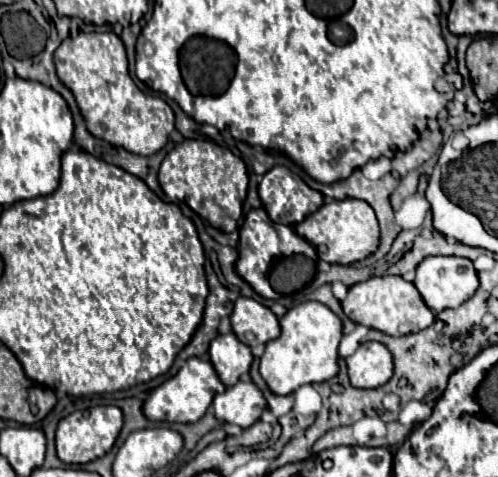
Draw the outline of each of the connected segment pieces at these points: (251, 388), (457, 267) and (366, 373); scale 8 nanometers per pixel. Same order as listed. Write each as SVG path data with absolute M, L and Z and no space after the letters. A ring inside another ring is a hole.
M239 380L235 386L215 396L213 408L219 422L249 428L261 418L263 410L267 410L267 400L251 380Z
M429 256L417 266L417 276L413 280L417 290L421 292L425 304L435 312L443 312L447 308L457 308L467 302L479 288L479 276L471 260L457 256Z
M365 342L353 356L347 356L349 380L355 388L377 388L393 376L391 352L379 342Z

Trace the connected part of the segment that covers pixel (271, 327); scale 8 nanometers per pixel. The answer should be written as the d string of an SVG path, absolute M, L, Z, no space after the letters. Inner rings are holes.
M243 296L235 302L231 314L231 326L235 336L251 348L275 340L281 332L277 316L267 306Z

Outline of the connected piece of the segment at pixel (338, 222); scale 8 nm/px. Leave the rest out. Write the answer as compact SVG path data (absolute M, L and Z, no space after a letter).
M355 198L329 200L317 212L309 214L301 224L295 226L295 232L309 240L319 254L319 260L329 264L353 264L371 256L379 246L379 224L375 212L369 204Z

